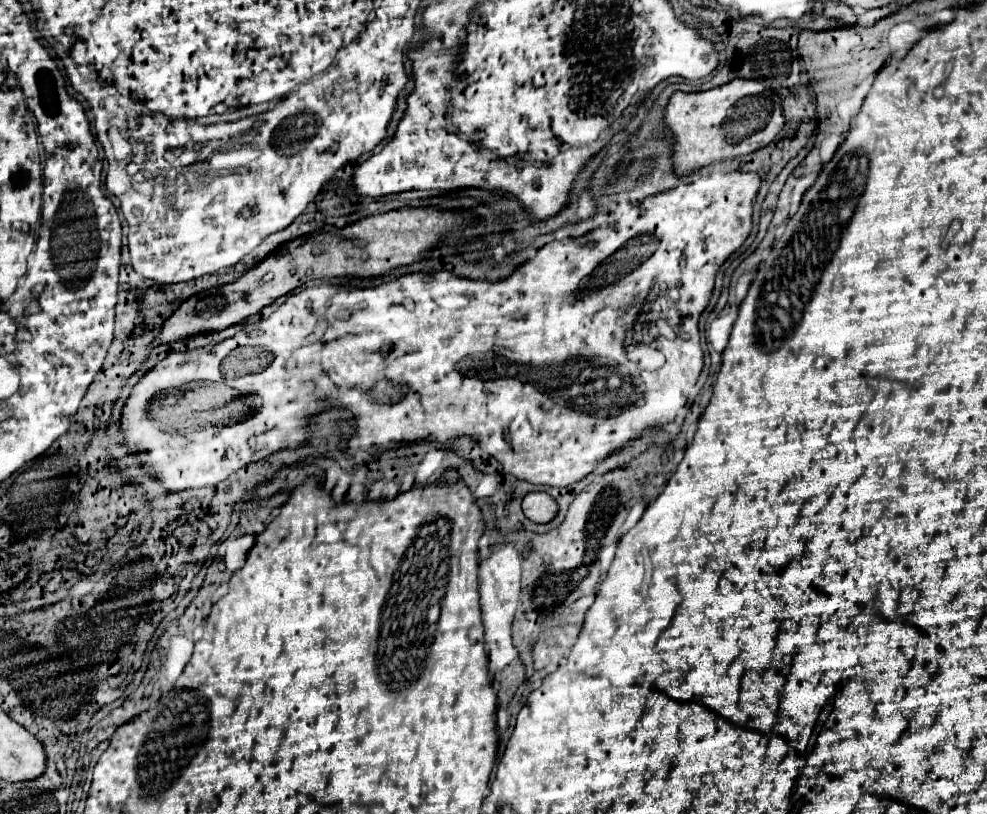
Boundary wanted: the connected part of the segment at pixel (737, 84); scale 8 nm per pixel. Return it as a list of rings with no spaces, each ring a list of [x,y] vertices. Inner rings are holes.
[[[735,78],[729,84],[705,92],[675,92],[665,114],[665,122],[677,142],[673,156],[677,176],[685,176],[713,162],[751,154],[773,142],[785,124],[779,94],[757,92],[757,84],[743,78]]]

